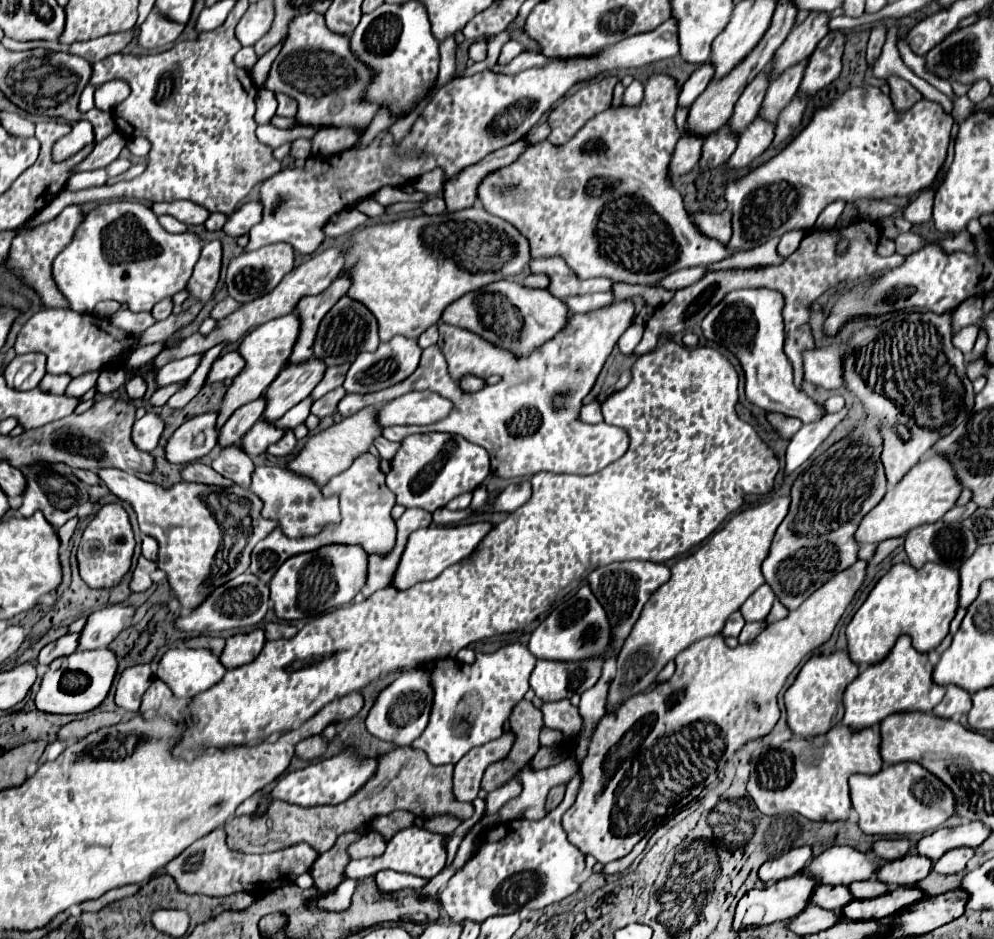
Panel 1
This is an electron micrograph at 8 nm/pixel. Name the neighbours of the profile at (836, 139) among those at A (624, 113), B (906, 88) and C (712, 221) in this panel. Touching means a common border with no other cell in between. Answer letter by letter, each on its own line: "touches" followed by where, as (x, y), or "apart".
A: touches (729, 247)
B: touches (899, 110)
C: touches (731, 225)

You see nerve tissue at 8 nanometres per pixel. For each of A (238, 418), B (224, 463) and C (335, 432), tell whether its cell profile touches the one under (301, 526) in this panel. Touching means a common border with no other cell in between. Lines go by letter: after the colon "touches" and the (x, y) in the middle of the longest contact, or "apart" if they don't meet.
A: apart
B: touches (251, 476)
C: touches (305, 475)

